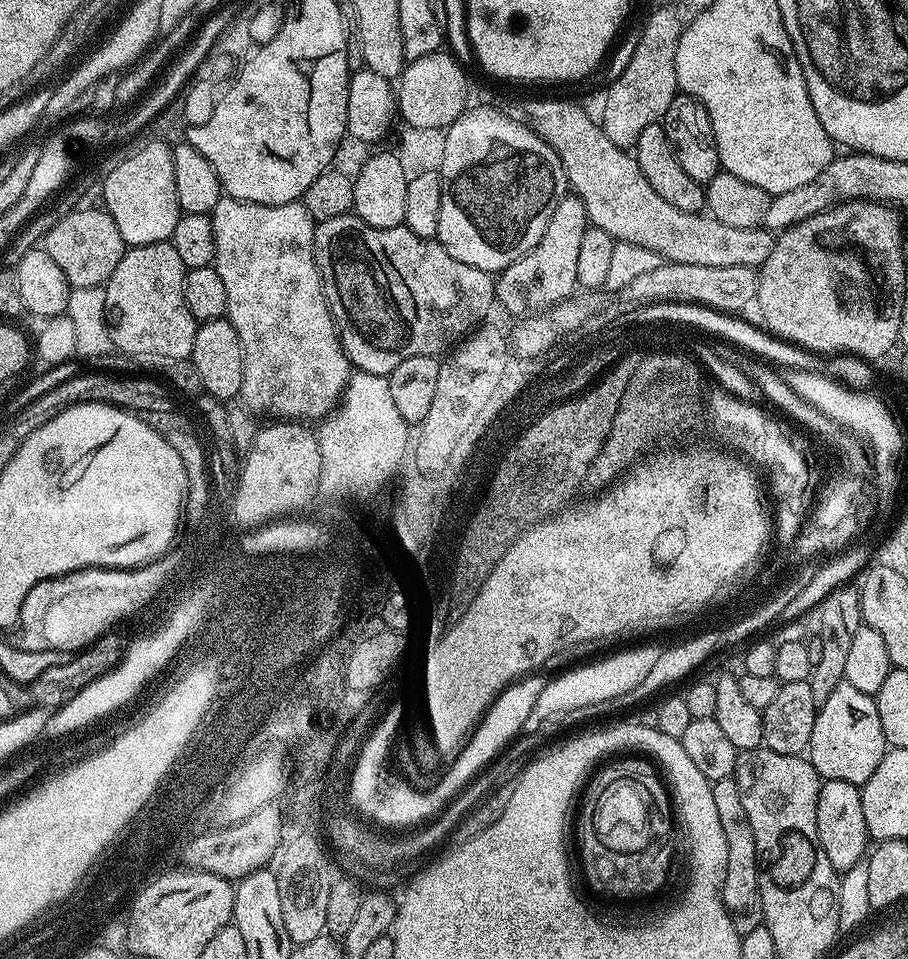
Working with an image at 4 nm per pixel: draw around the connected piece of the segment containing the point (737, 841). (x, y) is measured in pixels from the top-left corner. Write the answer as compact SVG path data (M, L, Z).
M727 776L721 780L711 781L711 785L722 834L726 834L726 878L720 896L724 899L734 930L739 936L745 936L750 934L750 930L758 930L758 926L764 922L764 907L760 893L760 863L756 860L754 830L750 830L750 818L746 818L742 794L738 794L735 779Z

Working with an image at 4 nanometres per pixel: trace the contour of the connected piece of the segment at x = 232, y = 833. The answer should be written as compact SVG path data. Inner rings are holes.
M269 806L258 809L250 814L239 824L232 825L226 829L209 830L205 838L198 840L191 846L191 860L199 865L199 871L209 872L215 876L221 876L224 880L239 882L252 872L259 872L268 866L268 857L278 852L280 844L280 812L276 806Z

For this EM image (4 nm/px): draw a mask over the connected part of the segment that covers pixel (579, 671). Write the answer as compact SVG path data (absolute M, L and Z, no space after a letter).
M644 644L641 648L628 648L625 652L616 652L605 660L596 660L593 664L581 663L581 668L572 668L569 672L553 675L547 686L538 696L538 702L530 710L524 728L536 732L551 716L563 717L570 710L578 710L578 706L590 706L598 702L606 702L634 690L650 670L654 670L654 662L658 662L661 649L652 644Z

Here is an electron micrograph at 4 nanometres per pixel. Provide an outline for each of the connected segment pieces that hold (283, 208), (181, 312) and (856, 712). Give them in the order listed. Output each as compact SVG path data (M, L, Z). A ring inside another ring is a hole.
M221 195L210 215L216 235L214 267L226 285L226 319L238 330L244 355L244 397L259 413L279 416L284 422L323 421L339 405L348 387L350 365L324 297L314 252L316 224L312 216L302 202L278 206L247 204L225 195Z
M167 240L157 244L138 244L129 247L124 256L114 266L114 274L110 274L106 292L105 318L113 345L124 352L133 352L136 356L161 356L164 362L187 360L194 350L194 338L198 321L186 310L186 298L182 298L182 282L185 274L184 263Z
M839 684L818 709L814 734L808 743L807 755L816 767L816 773L824 780L841 780L863 786L870 774L874 774L878 762L882 762L885 751L875 699L862 694L862 690L857 690L855 686Z

